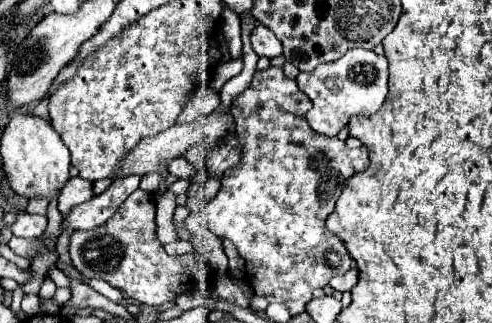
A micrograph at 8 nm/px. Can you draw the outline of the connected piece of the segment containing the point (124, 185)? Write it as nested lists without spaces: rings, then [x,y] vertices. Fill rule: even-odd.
[[[139,178],[115,180],[103,194],[93,196],[83,204],[77,204],[63,220],[61,230],[67,226],[73,230],[91,230],[101,226],[117,212],[117,208],[125,202],[125,198],[137,190],[137,186],[139,186]]]

